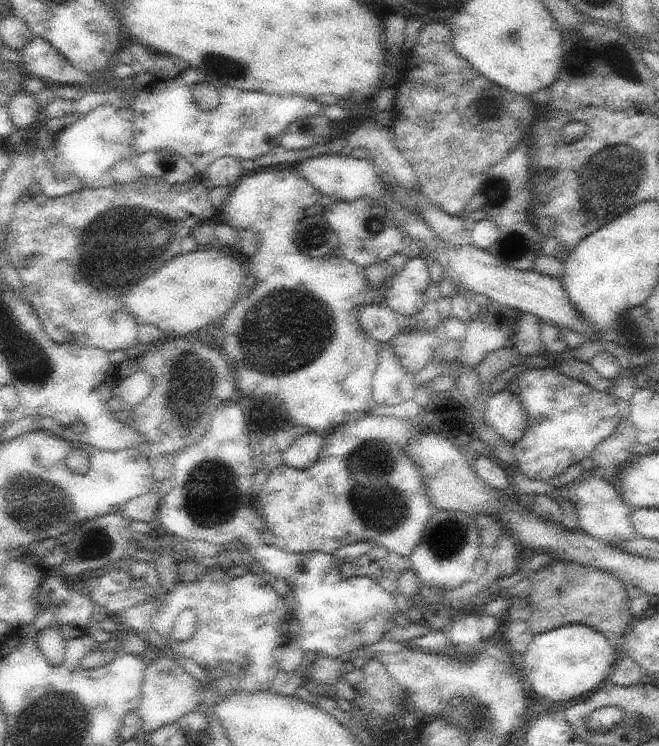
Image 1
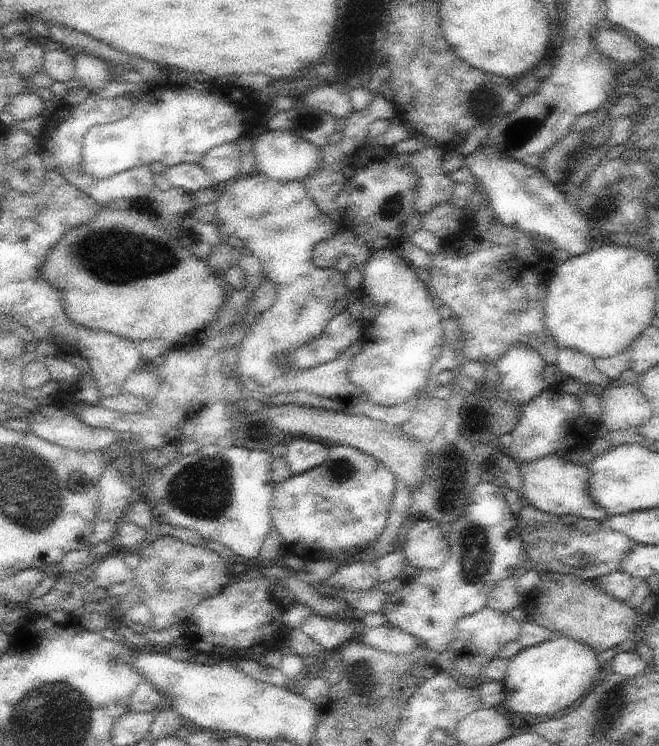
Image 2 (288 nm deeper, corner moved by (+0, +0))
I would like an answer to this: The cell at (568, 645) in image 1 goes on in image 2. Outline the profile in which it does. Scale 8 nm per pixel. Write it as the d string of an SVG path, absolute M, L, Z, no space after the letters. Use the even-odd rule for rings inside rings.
M553 634L547 642L523 648L509 660L509 668L503 678L505 704L509 704L509 710L519 714L553 718L557 710L565 710L591 690L597 672L599 662L593 648L579 640Z

